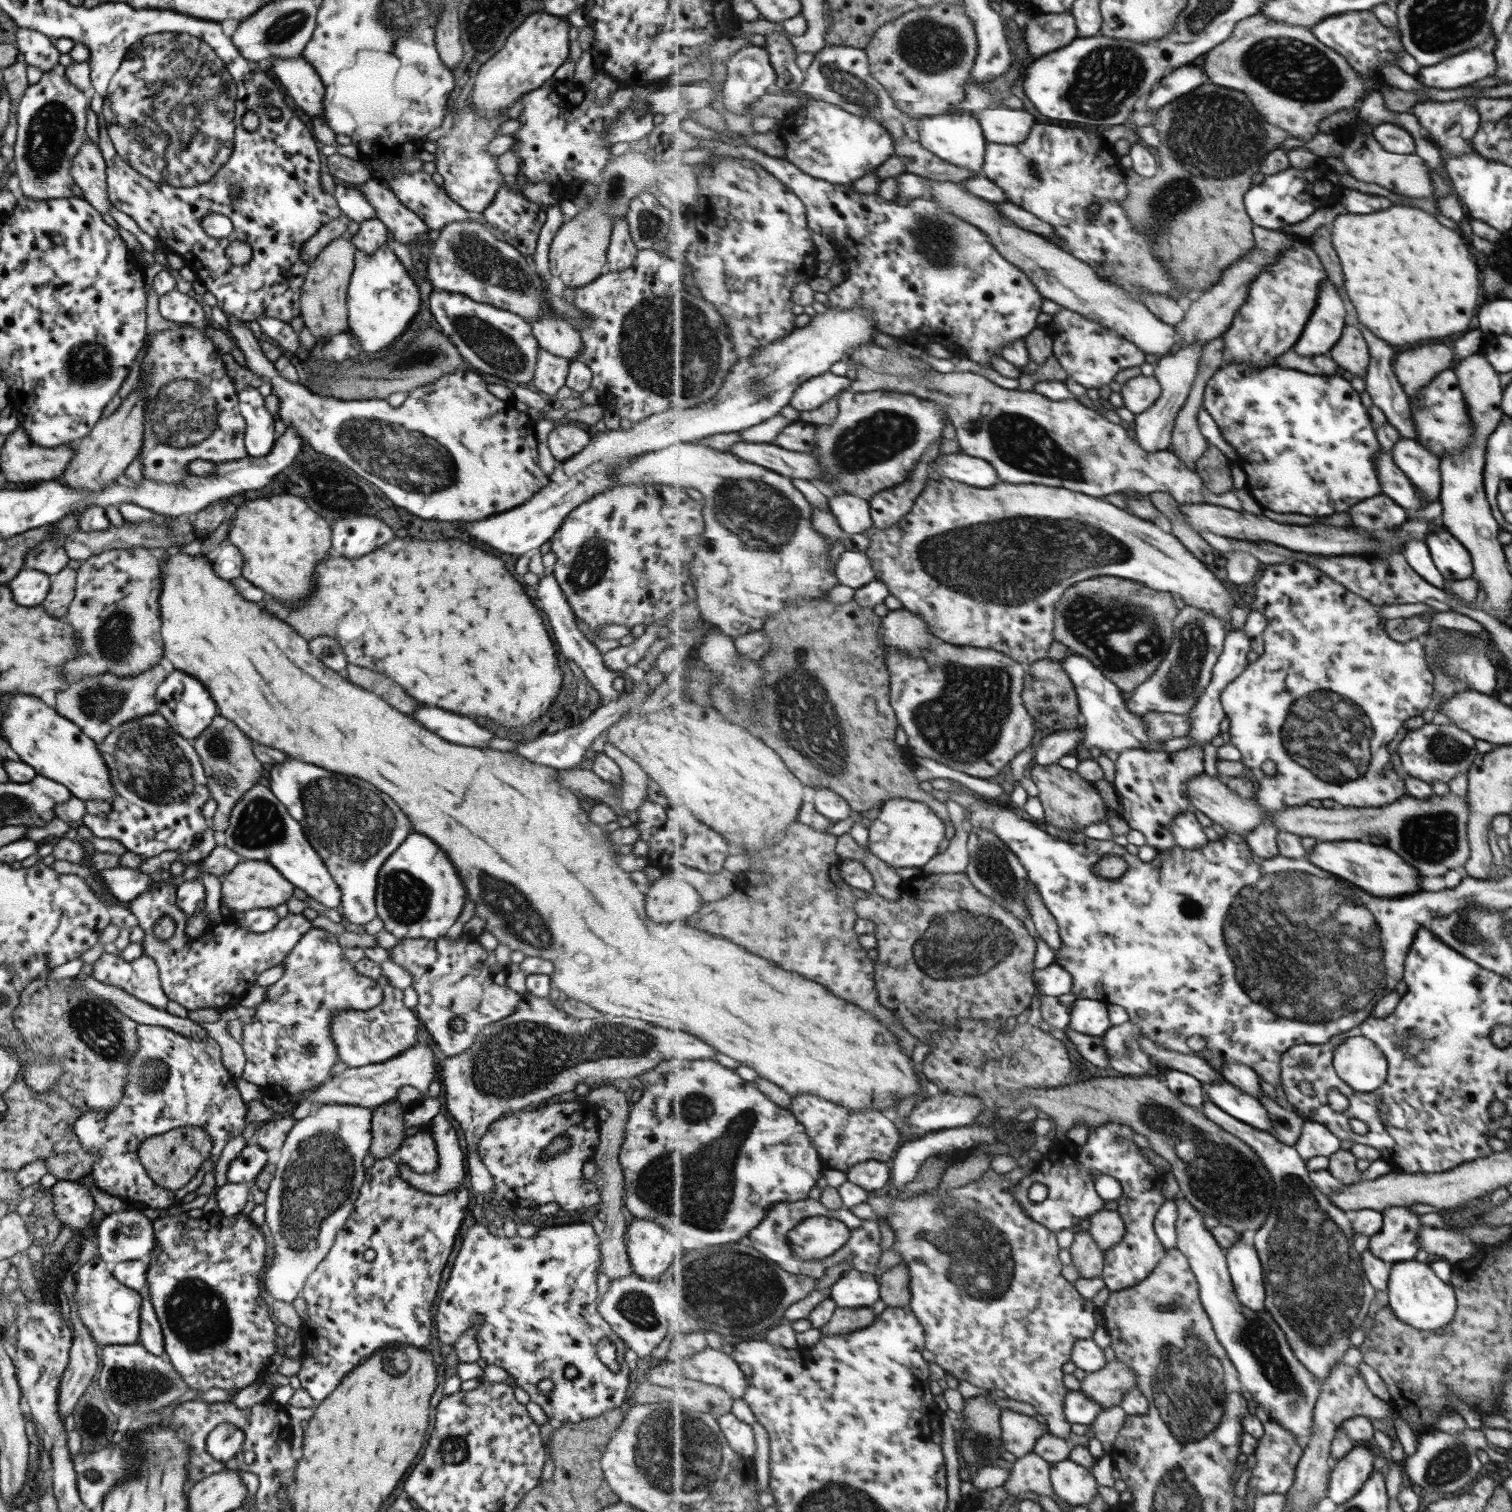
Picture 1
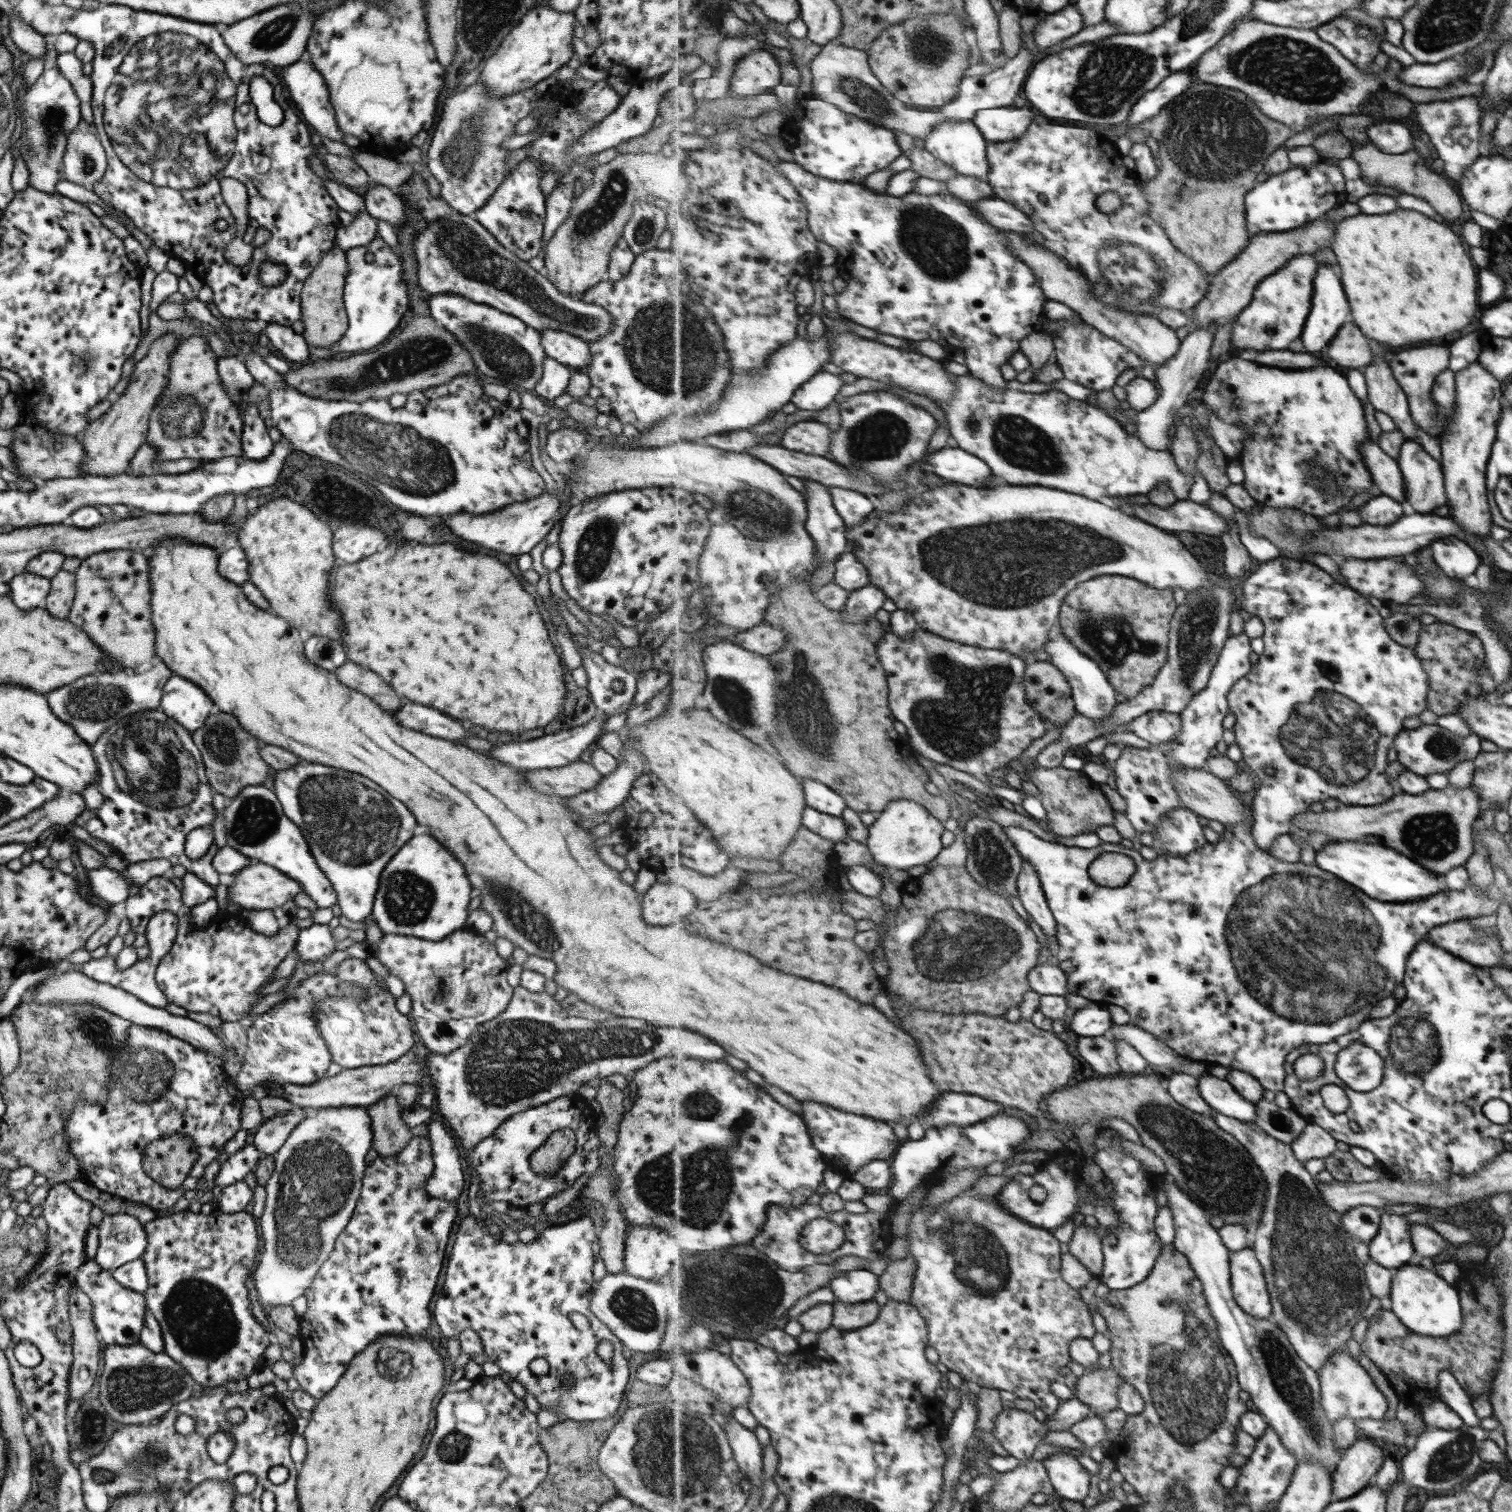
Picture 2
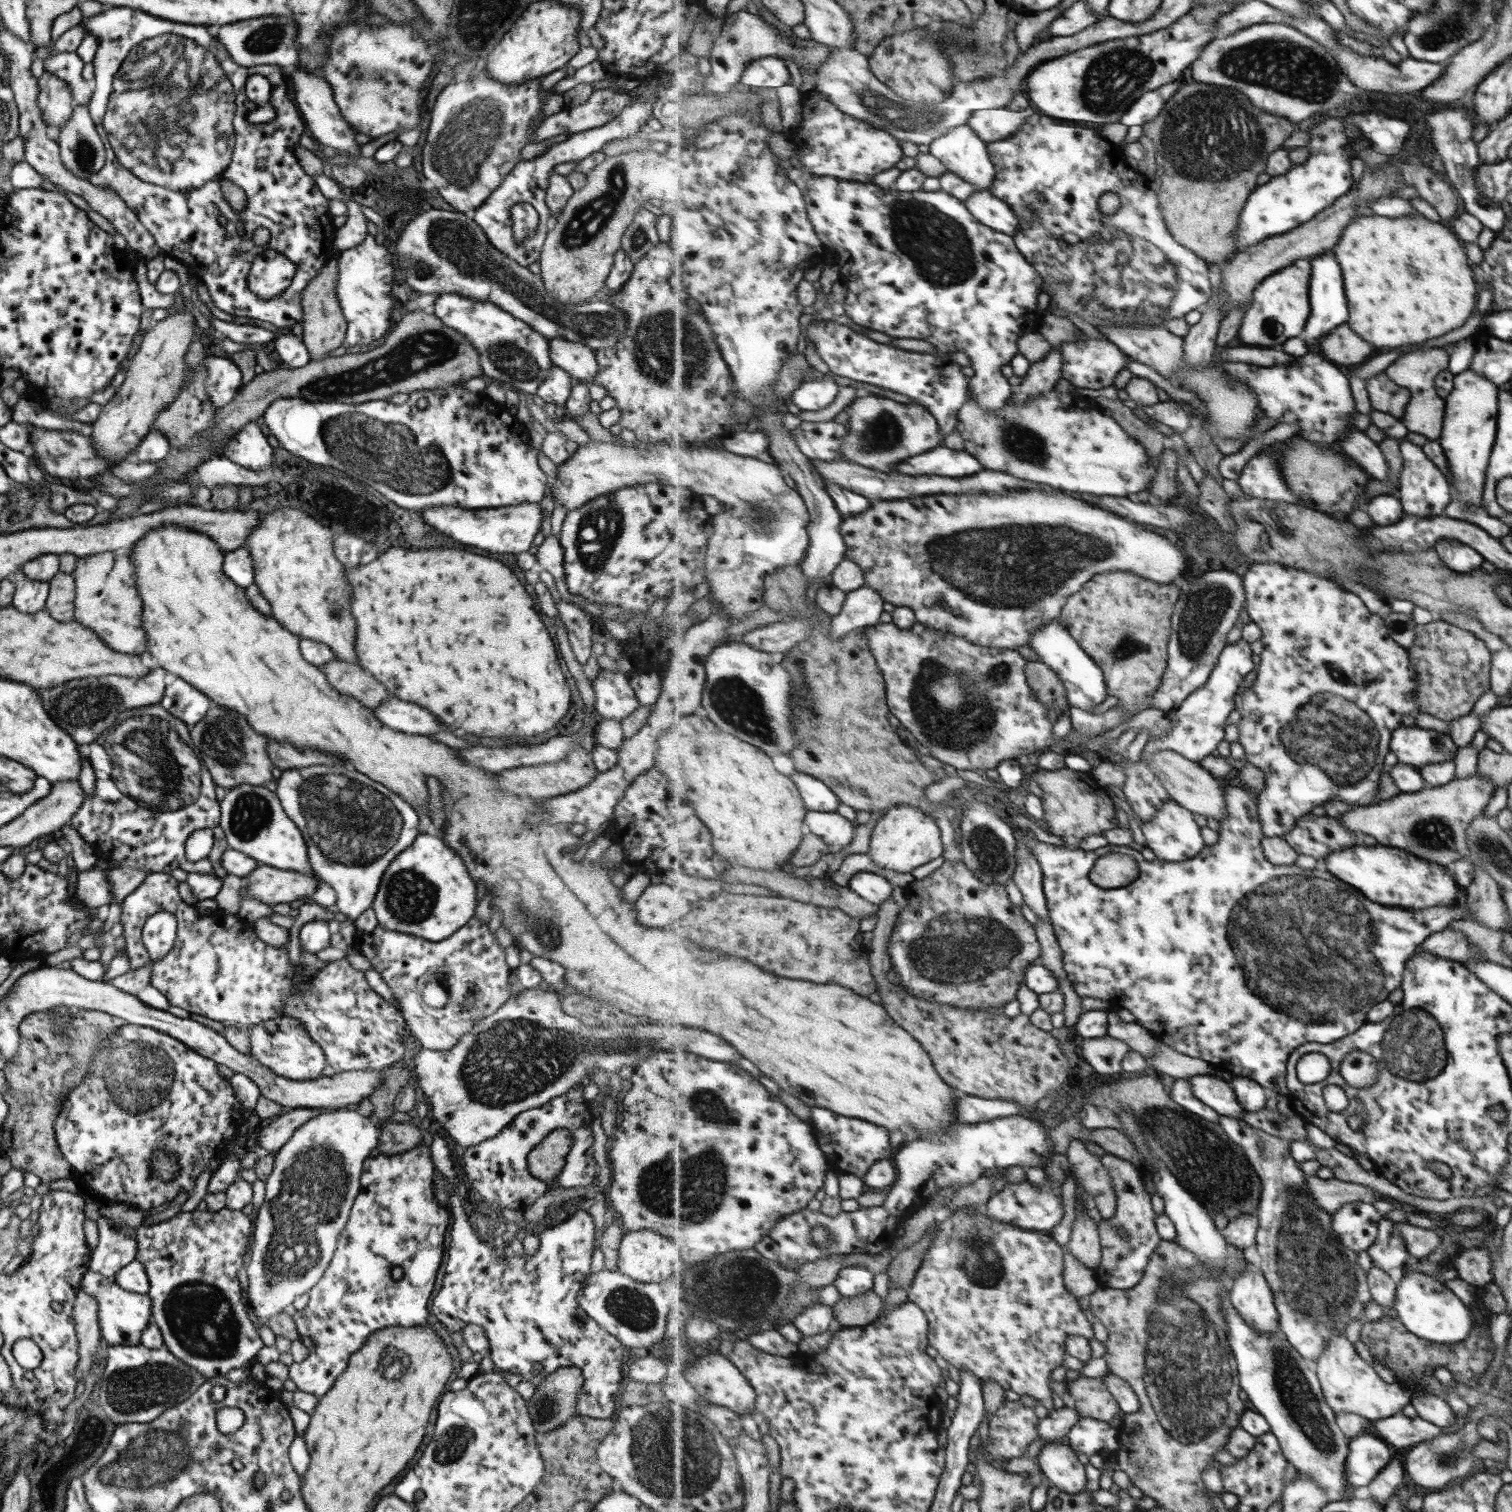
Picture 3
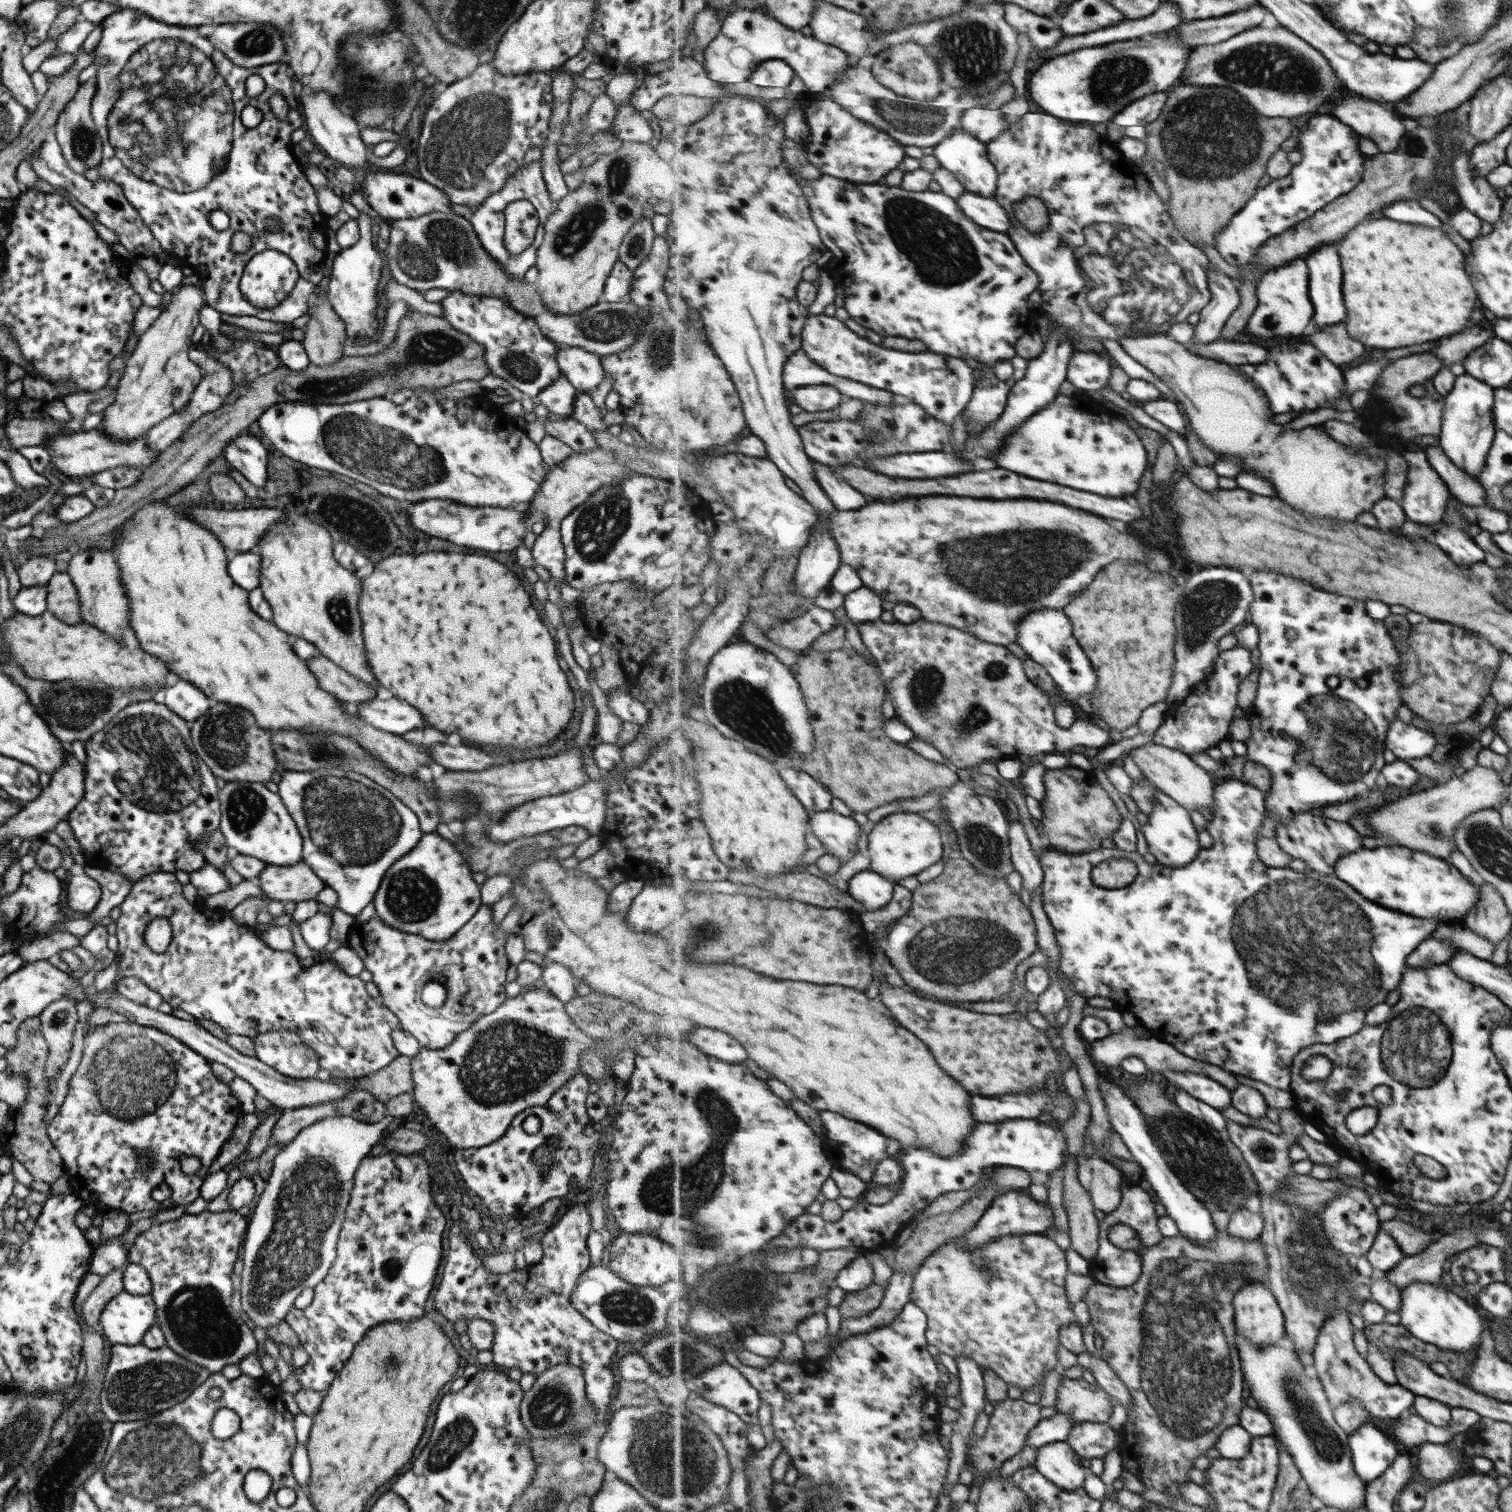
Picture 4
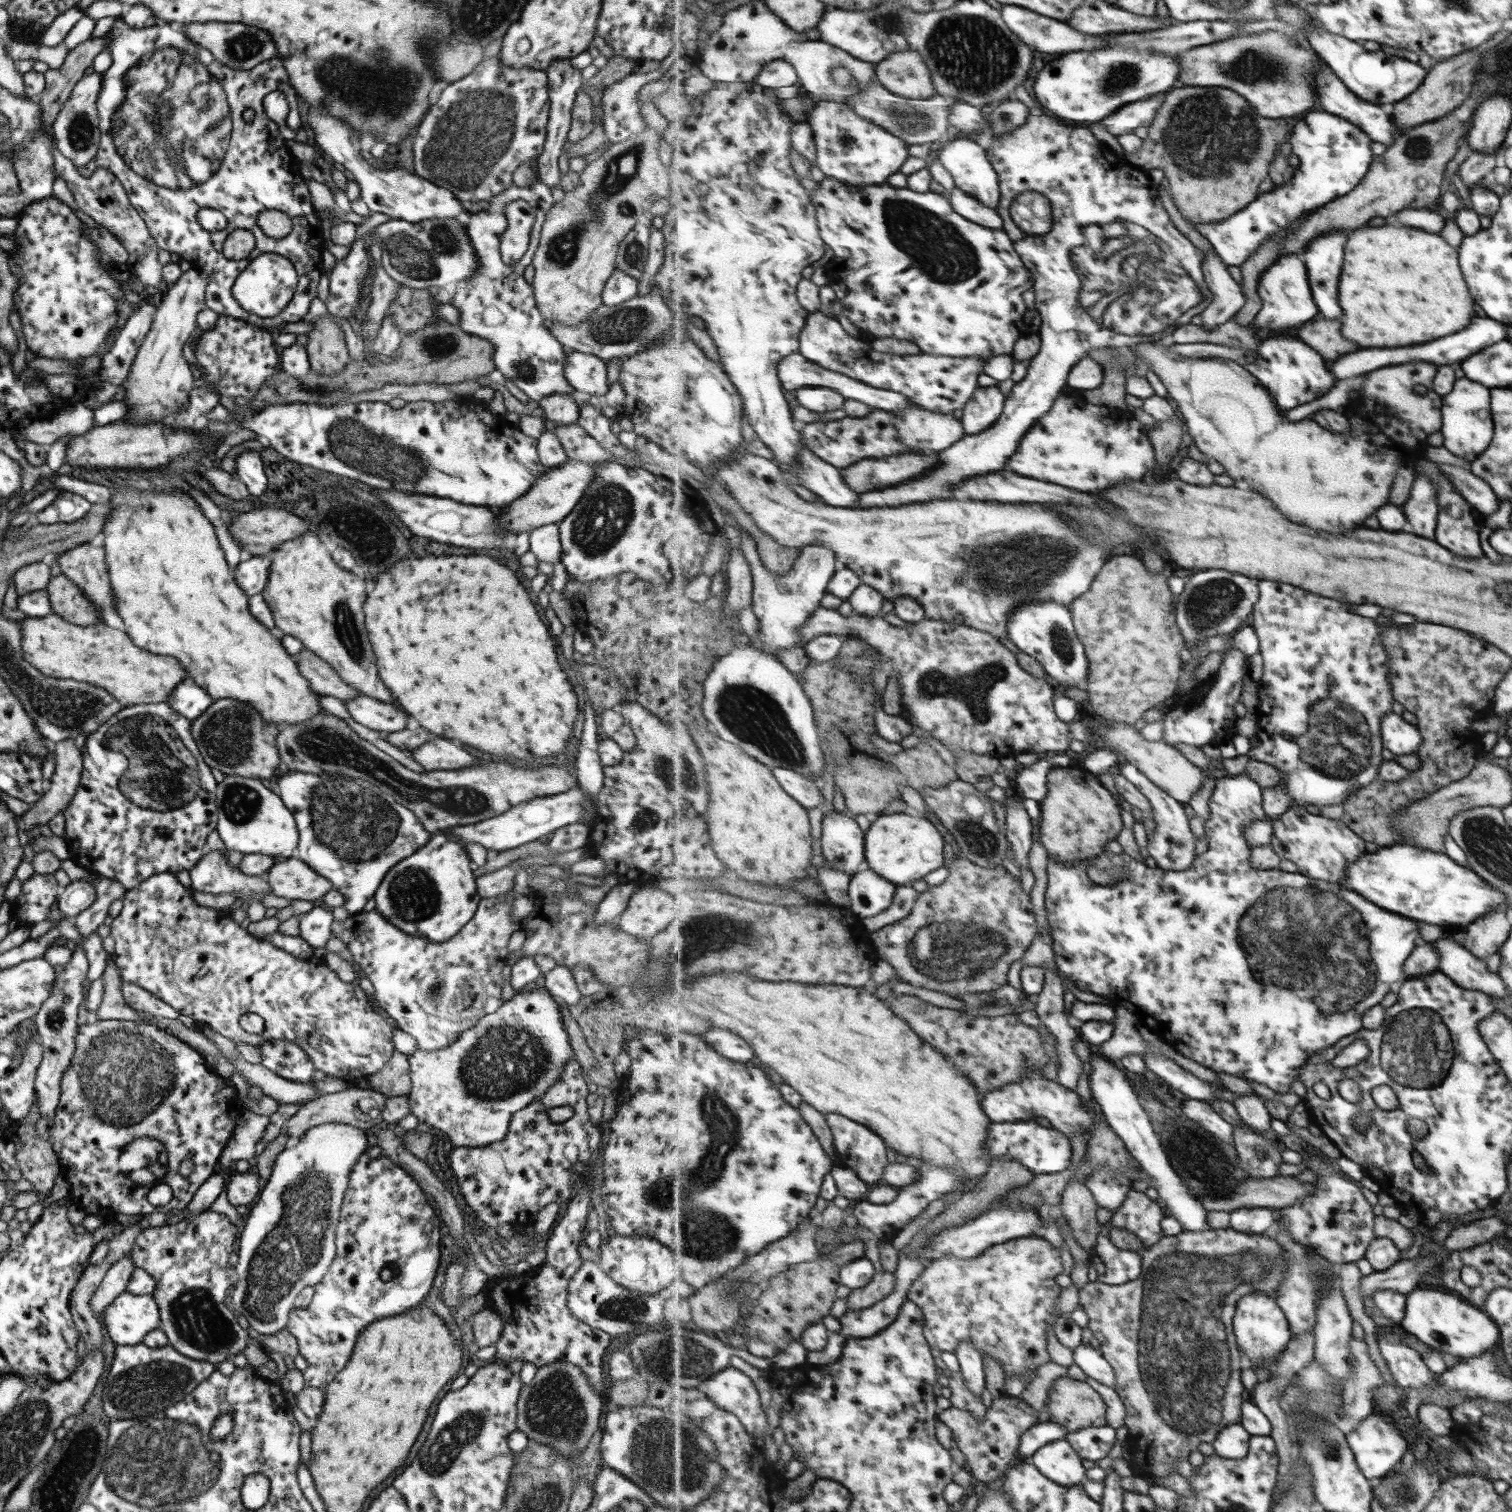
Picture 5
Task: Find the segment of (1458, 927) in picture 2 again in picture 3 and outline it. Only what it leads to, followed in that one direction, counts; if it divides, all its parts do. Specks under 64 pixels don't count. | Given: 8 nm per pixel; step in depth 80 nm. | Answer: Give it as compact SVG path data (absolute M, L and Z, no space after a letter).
M1448 926L1432 934L1433 936L1429 936L1417 951L1427 950L1431 954L1436 954L1439 958L1455 959L1461 963L1469 959L1479 959L1480 961L1484 959L1477 951L1473 951L1467 945L1467 941L1461 935L1459 928L1454 930L1452 926Z

